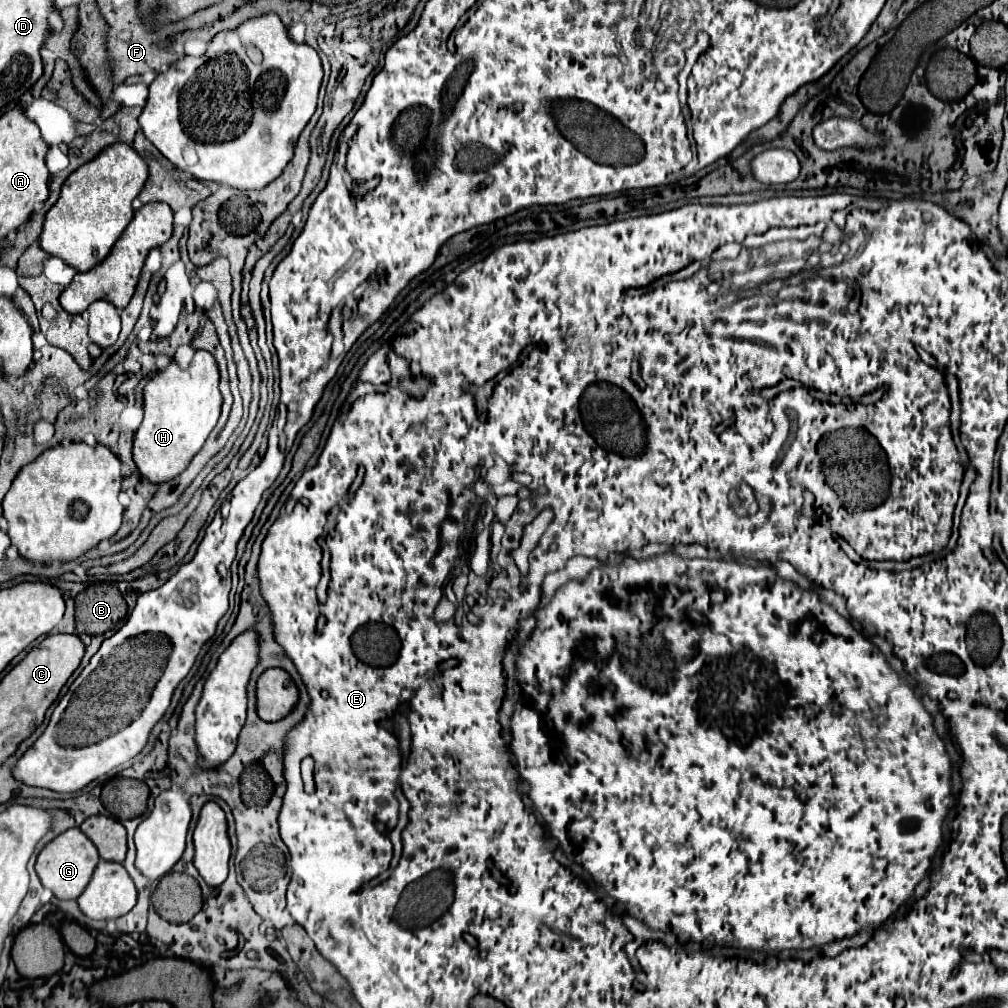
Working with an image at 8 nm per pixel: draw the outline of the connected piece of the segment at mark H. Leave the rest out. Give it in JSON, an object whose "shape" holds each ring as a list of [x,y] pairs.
{"shape":[[[197,349],[189,367],[185,367],[185,369],[177,361],[171,361],[167,369],[157,371],[147,381],[143,397],[145,397],[145,403],[143,403],[145,419],[133,439],[133,461],[143,479],[165,483],[165,481],[171,481],[173,477],[177,477],[189,465],[189,461],[203,447],[205,439],[209,437],[209,433],[213,431],[213,427],[217,425],[217,419],[221,415],[223,397],[219,391],[219,367],[217,367],[215,357],[209,351]]]}

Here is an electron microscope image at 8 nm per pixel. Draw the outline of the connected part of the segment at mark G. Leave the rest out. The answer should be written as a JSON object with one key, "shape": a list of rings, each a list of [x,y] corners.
{"shape":[[[67,829],[65,833],[61,833],[59,837],[55,837],[43,847],[43,851],[37,857],[35,871],[41,883],[47,889],[51,889],[57,899],[77,899],[87,887],[87,883],[91,881],[91,875],[99,861],[101,857],[95,845],[81,833],[81,829]]]}

